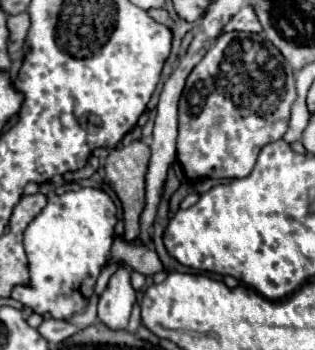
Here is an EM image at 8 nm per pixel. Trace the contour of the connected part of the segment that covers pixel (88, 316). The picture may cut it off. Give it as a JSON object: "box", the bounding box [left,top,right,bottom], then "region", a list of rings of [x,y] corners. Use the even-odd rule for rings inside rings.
{"box":[69,294,100,330],"region":[[[94,294],[90,298],[90,303],[84,313],[74,314],[69,320],[72,324],[76,324],[76,327],[81,330],[85,327],[92,325],[97,319],[97,306],[100,295]]]}

